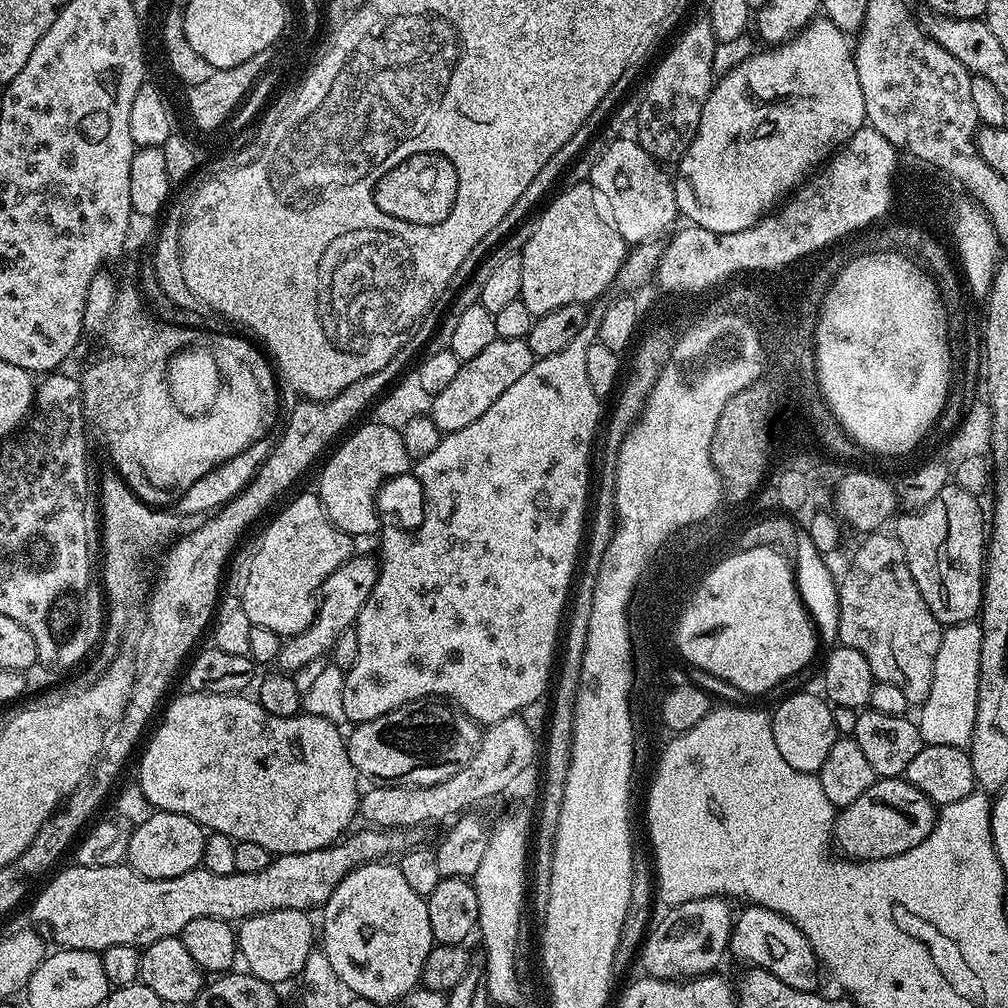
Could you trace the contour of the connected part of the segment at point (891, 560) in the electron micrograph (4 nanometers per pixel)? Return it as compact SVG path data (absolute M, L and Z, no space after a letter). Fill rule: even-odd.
M877 530L863 537L860 549L852 556L852 565L848 573L839 581L840 594L840 630L839 643L845 648L858 650L866 662L870 662L873 677L879 682L890 682L890 686L898 686L902 694L906 694L906 702L910 706L919 706L926 702L930 694L930 686L934 682L934 658L938 654L942 625L934 618L930 606L926 606L926 598L922 598L922 590L918 590L918 582L914 582L914 574L910 574L910 566L906 566L902 542L891 531Z

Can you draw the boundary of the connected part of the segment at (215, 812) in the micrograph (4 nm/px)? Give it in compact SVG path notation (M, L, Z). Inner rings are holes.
M191 690L185 691L185 693L185 696L176 696L172 701L170 701L171 699L167 701L169 704L168 709L164 712L164 721L157 726L156 733L153 734L152 741L149 742L148 749L145 750L144 757L140 760L138 783L153 809L189 816L192 820L197 820L201 828L205 830L221 832L235 841L258 842L258 846L266 846L266 850L281 856L326 848L329 844L337 843L349 831L348 823L354 818L357 819L358 816L361 793L356 792L358 773L350 762L345 737L337 725L326 722L326 718L307 714L275 716L260 705L259 699L252 697L251 700L251 695L248 694L223 696L222 694L206 694Z

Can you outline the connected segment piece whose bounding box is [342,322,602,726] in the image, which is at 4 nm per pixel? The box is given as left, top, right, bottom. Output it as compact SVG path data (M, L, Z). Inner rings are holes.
M589 322L582 326L582 330L578 330L578 338L574 338L566 350L536 359L530 370L526 370L526 374L522 374L522 378L518 378L518 382L514 382L514 386L510 386L510 390L506 390L506 394L502 394L502 398L498 398L498 402L494 402L494 406L490 406L482 418L474 418L474 422L470 422L470 426L462 426L462 430L441 435L438 447L431 454L426 454L426 458L415 461L414 473L425 494L425 520L415 531L391 526L379 533L380 573L354 625L358 634L358 658L354 666L347 669L342 690L346 718L353 725L390 714L390 710L404 704L415 704L425 698L447 698L463 715L481 726L487 726L507 716L523 713L523 708L530 707L547 690L548 675L552 672L552 655L556 652L556 635L562 632L560 619L566 616L564 603L568 600L568 587L572 584L572 571L576 568L576 555L580 552L580 539L586 536L584 511L590 508L588 467L592 464L592 443L596 440L602 404L601 397L594 394L586 375L586 350L590 350L590 346L595 343L596 324Z

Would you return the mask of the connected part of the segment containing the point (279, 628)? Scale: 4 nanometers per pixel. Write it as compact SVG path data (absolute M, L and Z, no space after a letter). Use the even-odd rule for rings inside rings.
M315 491L304 492L292 500L272 521L248 564L248 577L244 580L244 593L238 596L246 610L246 618L258 626L267 626L287 638L297 636L310 626L314 604L308 599L319 593L322 582L342 562L354 554L353 537L333 524L324 503Z

